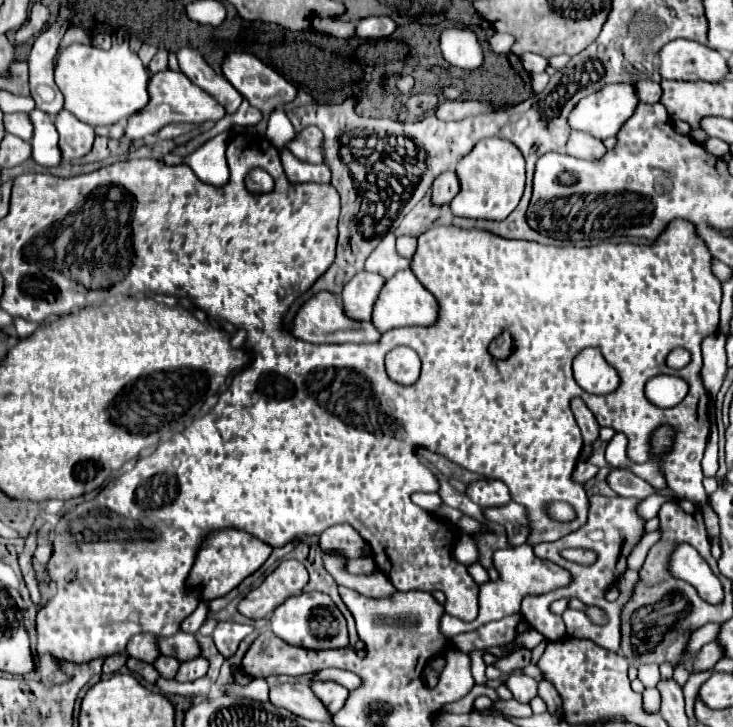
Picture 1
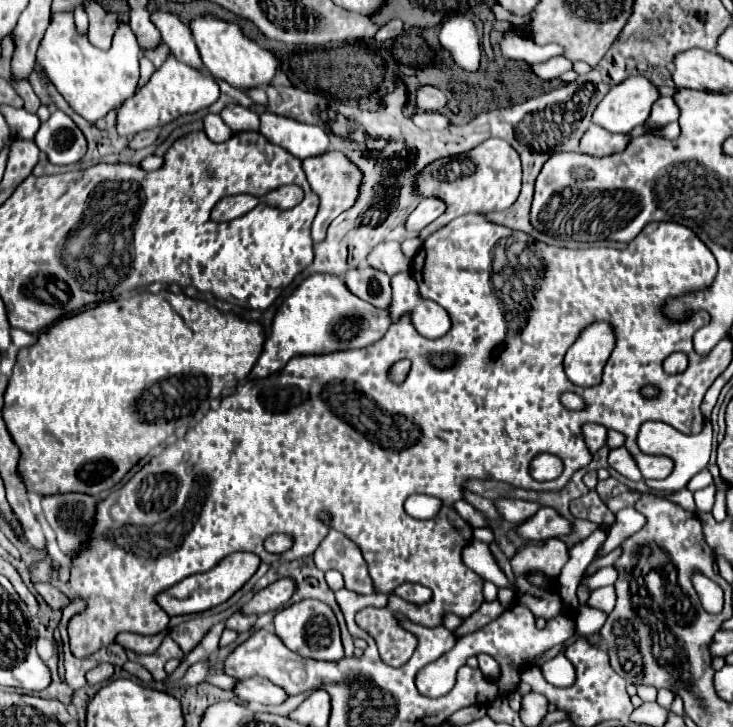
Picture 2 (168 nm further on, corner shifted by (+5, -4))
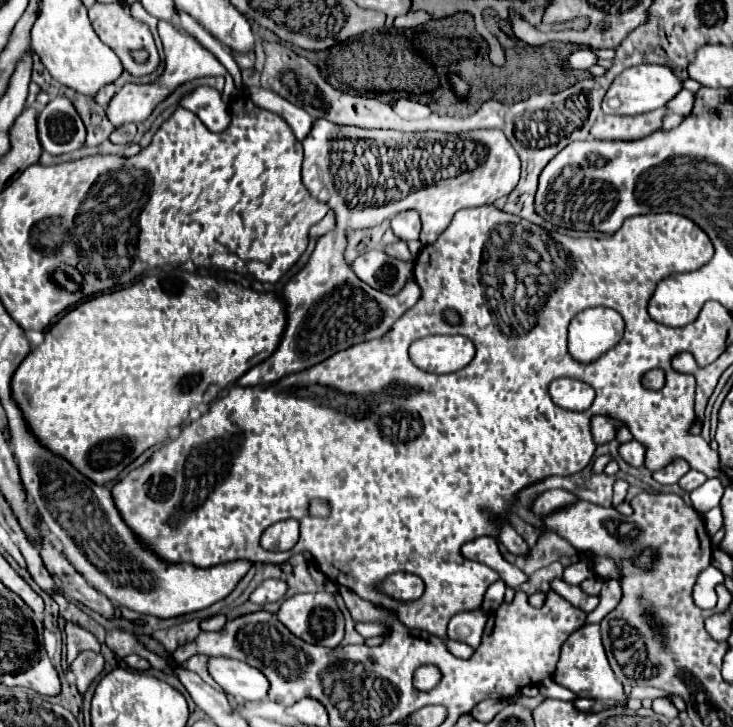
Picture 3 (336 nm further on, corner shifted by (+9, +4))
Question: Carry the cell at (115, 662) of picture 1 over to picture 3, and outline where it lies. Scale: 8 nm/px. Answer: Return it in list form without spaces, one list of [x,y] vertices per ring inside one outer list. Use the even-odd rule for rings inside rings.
[[[85,650],[85,652],[81,652],[73,660],[71,672],[77,678],[77,690],[79,690],[79,694],[85,694],[87,692],[89,684],[101,674],[101,670],[103,670],[103,656],[99,652]]]

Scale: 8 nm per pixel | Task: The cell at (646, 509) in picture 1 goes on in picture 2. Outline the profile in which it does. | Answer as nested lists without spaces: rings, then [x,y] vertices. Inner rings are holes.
[[[623,508],[615,516],[615,524],[609,530],[609,536],[602,547],[597,551],[596,556],[602,558],[609,554],[613,548],[617,548],[621,542],[625,542],[629,536],[639,532],[647,524],[647,518],[637,512],[635,508]]]

